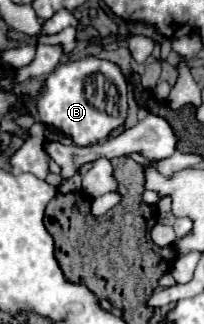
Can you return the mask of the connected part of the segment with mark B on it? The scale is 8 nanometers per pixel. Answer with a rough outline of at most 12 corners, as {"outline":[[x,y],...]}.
{"outline":[[89,56],[55,68],[37,98],[77,146],[125,120],[121,68]]}

